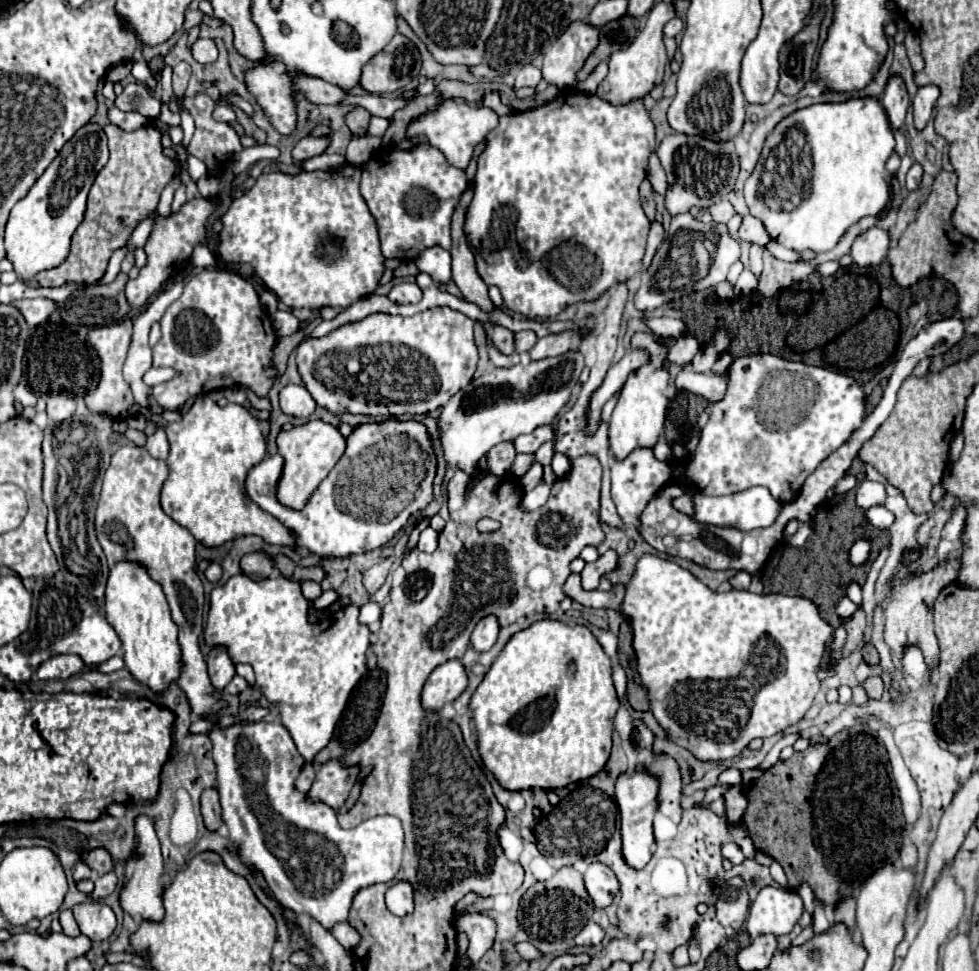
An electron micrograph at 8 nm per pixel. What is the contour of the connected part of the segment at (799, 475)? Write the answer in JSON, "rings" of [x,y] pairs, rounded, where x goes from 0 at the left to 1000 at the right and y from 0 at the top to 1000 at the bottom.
{"rings":[[[762,365],[752,369],[737,389],[742,391],[742,408],[735,414],[725,416],[725,433],[719,439],[709,472],[701,476],[697,490],[701,498],[721,511],[740,511],[768,501],[780,501],[791,515],[805,519],[815,511],[821,494],[836,478],[858,461],[868,447],[878,441],[885,428],[883,402],[872,389],[821,373],[809,373],[789,365]]]}

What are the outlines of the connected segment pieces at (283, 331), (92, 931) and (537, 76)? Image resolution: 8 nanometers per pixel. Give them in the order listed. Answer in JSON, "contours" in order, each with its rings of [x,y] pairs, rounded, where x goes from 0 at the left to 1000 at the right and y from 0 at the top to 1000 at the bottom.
{"contours":[[[[284,319],[280,325],[278,325],[278,338],[282,340],[284,346],[294,346],[298,342],[302,342],[306,330],[298,323],[298,321],[290,321],[290,319]]],[[[90,929],[90,931],[78,931],[74,935],[76,945],[80,950],[80,956],[86,964],[90,964],[94,970],[110,968],[110,964],[118,956],[118,943],[112,933],[102,929]]],[[[535,68],[529,78],[527,78],[527,89],[525,91],[533,91],[533,89],[547,89],[554,82],[554,74],[547,68]]]]}

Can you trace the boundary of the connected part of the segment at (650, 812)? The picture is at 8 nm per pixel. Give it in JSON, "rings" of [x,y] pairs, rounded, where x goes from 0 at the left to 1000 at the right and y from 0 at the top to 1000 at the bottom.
{"rings":[[[658,789],[650,791],[648,795],[635,795],[629,803],[629,828],[633,834],[635,880],[646,894],[658,894],[666,884],[666,873],[668,873],[666,844],[674,832],[672,812],[674,812],[674,799],[662,795]]]}

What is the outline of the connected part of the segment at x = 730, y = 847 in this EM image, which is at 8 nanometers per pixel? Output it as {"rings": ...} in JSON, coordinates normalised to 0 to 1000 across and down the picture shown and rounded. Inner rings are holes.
{"rings":[[[744,867],[744,869],[737,871],[737,882],[744,884],[748,890],[756,890],[756,888],[760,886],[760,880],[758,880],[756,873],[754,873],[752,869],[748,869],[748,867]]]}

